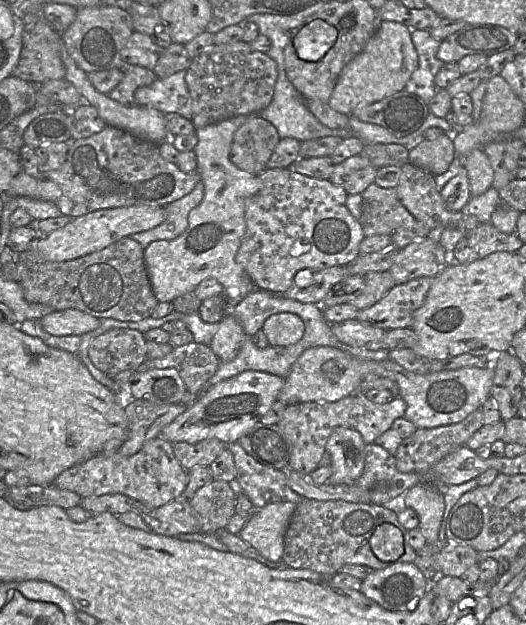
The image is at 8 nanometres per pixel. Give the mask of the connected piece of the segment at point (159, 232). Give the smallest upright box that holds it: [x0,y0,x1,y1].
[129,181,204,249]

